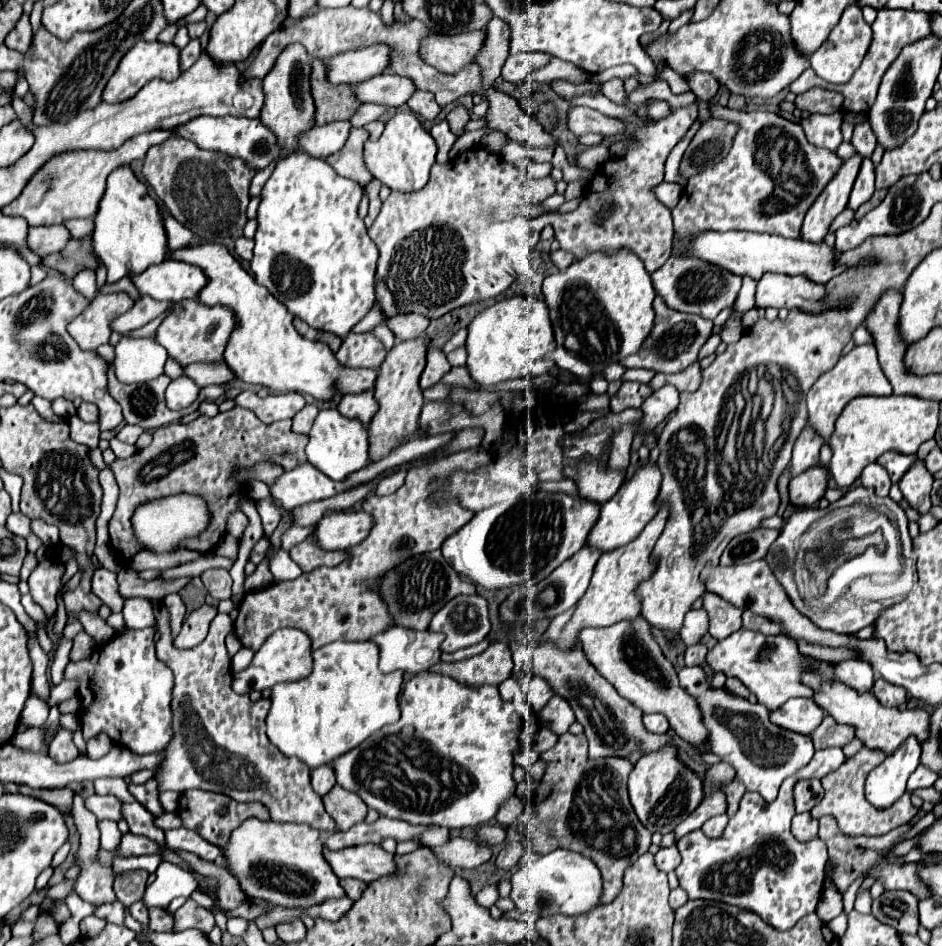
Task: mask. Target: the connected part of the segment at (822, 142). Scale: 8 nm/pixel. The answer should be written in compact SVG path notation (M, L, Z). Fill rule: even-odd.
M834 112L834 114L816 114L810 116L808 120L800 122L806 138L810 144L820 146L820 148L828 148L828 150L836 150L842 142L842 134L840 134L840 124L842 124L842 114Z

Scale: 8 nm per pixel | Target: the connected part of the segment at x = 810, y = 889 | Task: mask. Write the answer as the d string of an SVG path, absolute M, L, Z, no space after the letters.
M842 748L816 750L810 764L782 784L774 802L764 802L758 792L746 792L736 816L730 818L720 838L708 838L700 830L694 830L678 840L676 846L682 862L676 868L676 876L680 880L680 888L684 888L692 900L718 900L756 912L766 920L766 924L778 930L788 930L802 916L814 912L822 896L828 852L822 840L798 842L792 836L790 822L796 814L792 794L798 780L824 778L840 768L844 760L846 756Z

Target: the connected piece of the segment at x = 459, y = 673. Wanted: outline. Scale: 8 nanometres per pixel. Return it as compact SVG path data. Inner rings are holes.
M492 642L482 654L462 662L440 662L434 672L450 674L464 684L494 684L498 686L512 674L512 656L504 642Z

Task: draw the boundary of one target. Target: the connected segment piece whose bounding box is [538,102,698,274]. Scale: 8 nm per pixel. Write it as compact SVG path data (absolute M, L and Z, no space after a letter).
M694 102L684 108L672 108L670 114L660 120L644 120L630 134L634 146L630 146L616 162L610 158L594 172L586 186L586 194L574 212L546 214L538 218L538 236L542 228L550 224L560 246L576 258L584 258L594 250L616 250L630 246L642 258L646 272L656 272L670 258L674 232L670 210L656 200L652 190L662 182L668 154L686 136L696 118L698 104Z

